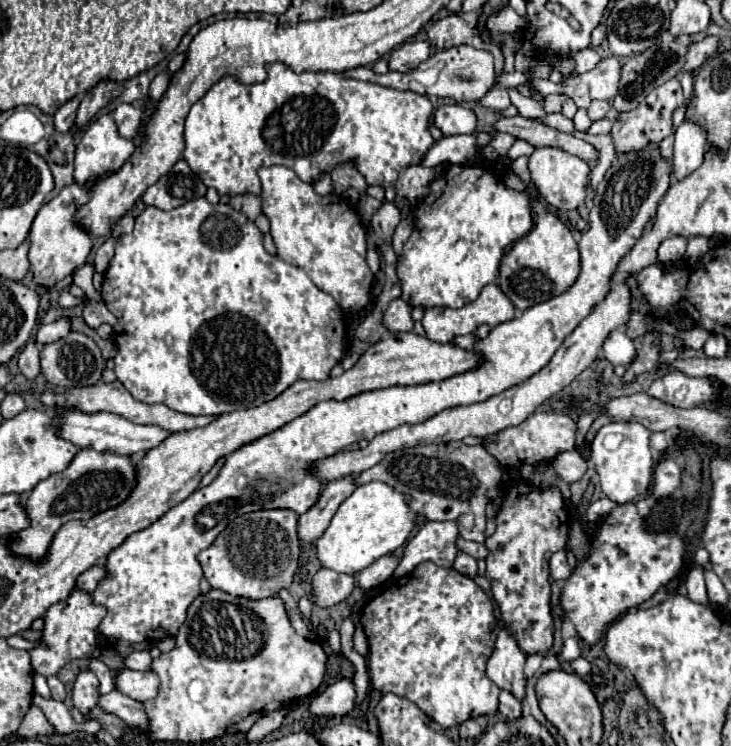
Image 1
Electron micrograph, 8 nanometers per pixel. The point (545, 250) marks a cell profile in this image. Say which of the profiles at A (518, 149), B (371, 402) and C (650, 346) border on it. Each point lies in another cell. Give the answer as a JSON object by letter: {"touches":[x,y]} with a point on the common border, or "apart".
{"A":"apart","B":{"touches":[562,291]},"C":"apart"}

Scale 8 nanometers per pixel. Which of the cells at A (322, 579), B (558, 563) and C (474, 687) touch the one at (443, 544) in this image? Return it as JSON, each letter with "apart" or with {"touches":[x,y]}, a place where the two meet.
{"A":"apart","B":"apart","C":{"touches":[420,563]}}

